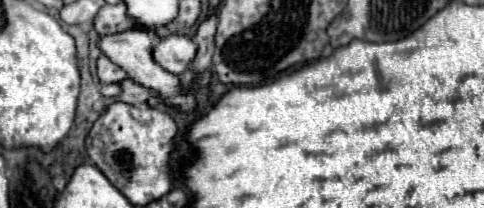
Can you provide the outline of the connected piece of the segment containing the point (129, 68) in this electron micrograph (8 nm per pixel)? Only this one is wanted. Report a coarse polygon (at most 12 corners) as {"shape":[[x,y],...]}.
{"shape":[[126,30],[98,48],[136,84],[184,112],[196,108],[178,76],[152,58],[154,36]]}

